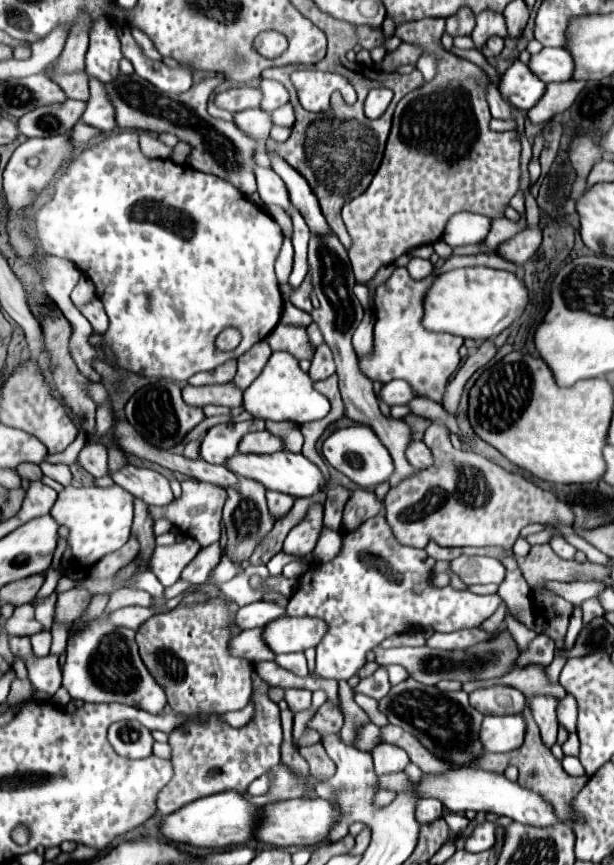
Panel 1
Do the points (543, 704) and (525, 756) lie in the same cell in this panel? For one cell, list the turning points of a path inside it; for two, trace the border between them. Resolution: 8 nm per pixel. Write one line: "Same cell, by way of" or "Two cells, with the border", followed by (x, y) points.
Two cells, with the border (527, 704), (530, 706), (533, 718), (535, 719), (537, 726), (539, 727), (541, 740), (545, 743), (545, 746), (548, 746), (551, 749)

